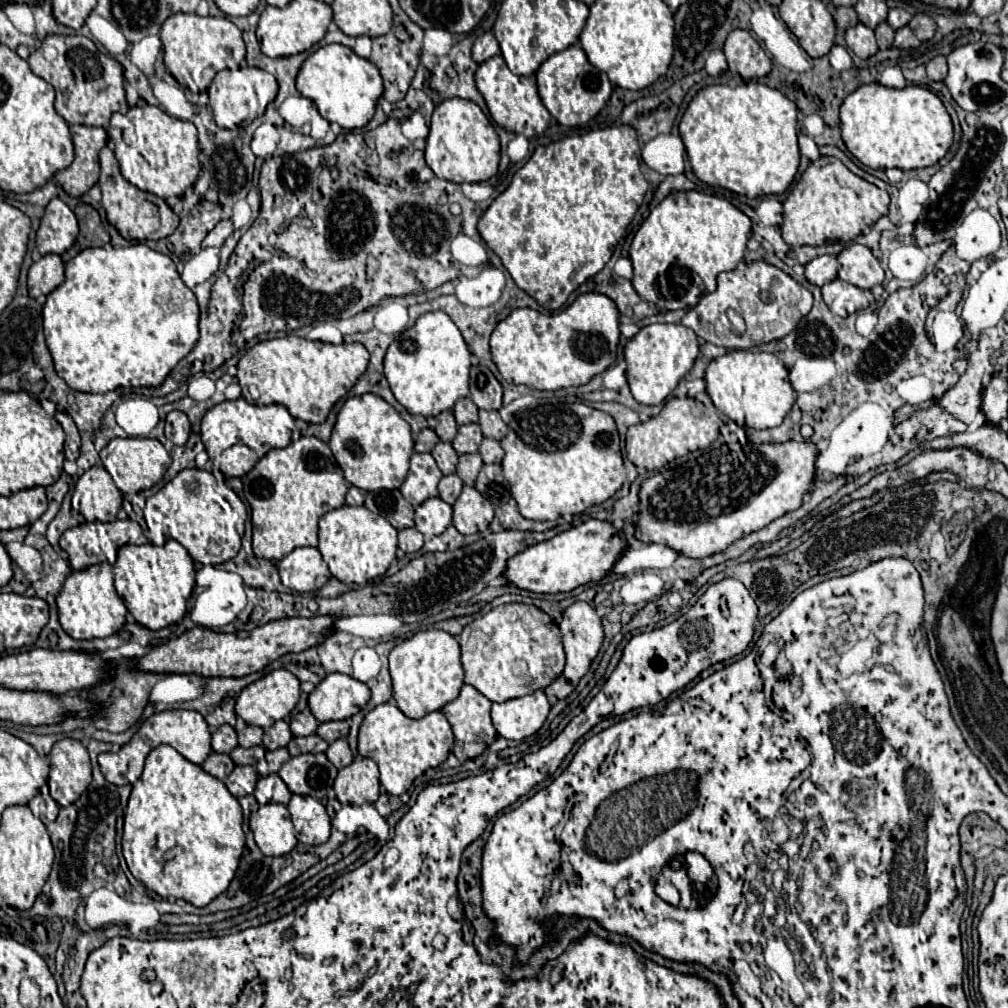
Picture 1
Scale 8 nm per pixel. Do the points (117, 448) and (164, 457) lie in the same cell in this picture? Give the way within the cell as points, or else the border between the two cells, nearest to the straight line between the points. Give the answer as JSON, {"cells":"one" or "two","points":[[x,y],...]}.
{"cells":"one","points":[[147,444]]}

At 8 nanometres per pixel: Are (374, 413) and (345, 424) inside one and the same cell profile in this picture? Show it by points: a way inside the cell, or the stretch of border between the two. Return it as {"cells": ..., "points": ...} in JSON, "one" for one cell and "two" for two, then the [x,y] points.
{"cells":"one","points":[[370,431],[350,427]]}

